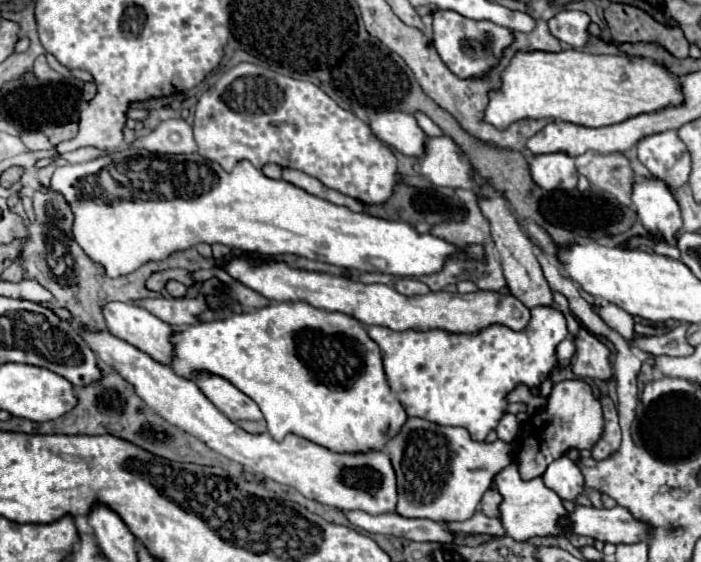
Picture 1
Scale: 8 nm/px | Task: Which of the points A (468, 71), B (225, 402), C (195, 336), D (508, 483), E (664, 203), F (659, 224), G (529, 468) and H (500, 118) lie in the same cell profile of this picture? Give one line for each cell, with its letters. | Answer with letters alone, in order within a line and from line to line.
A
B
C
D
E F
G
H

